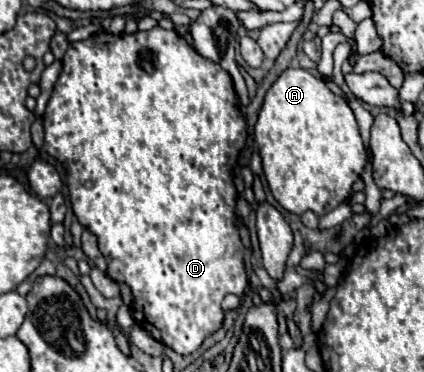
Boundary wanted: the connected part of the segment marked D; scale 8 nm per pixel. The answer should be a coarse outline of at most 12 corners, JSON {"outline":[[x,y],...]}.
{"outline":[[72,42],[44,112],[78,222],[178,354],[248,286],[226,70]]}

